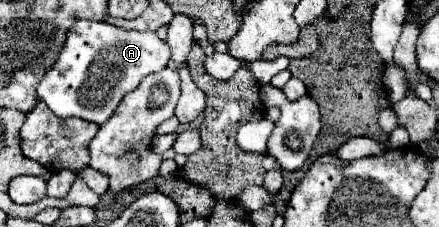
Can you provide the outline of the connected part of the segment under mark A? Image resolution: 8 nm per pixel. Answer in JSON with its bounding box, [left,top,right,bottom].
[37,20,171,124]

